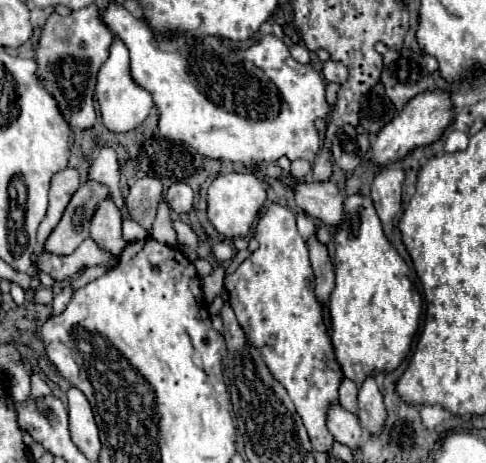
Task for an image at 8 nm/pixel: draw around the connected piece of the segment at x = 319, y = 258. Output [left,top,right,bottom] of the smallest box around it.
[309,237,335,305]

